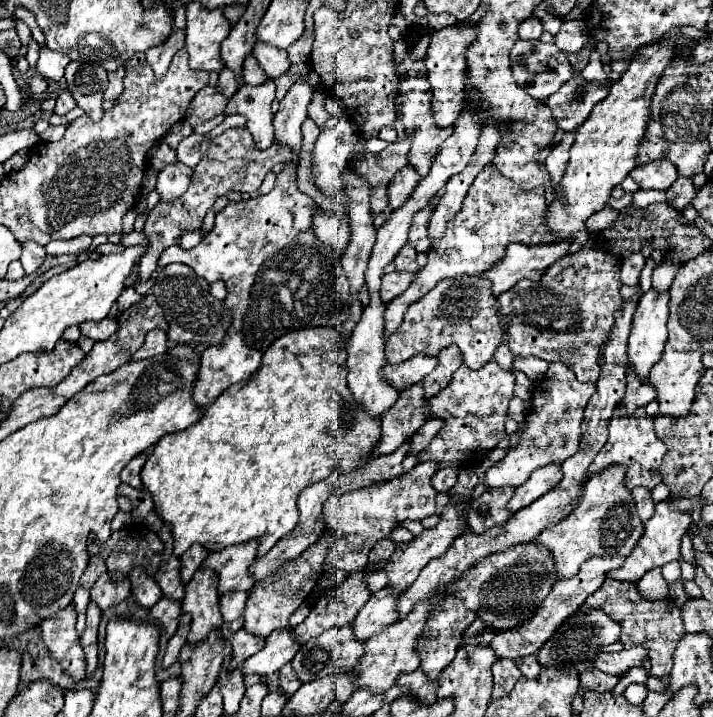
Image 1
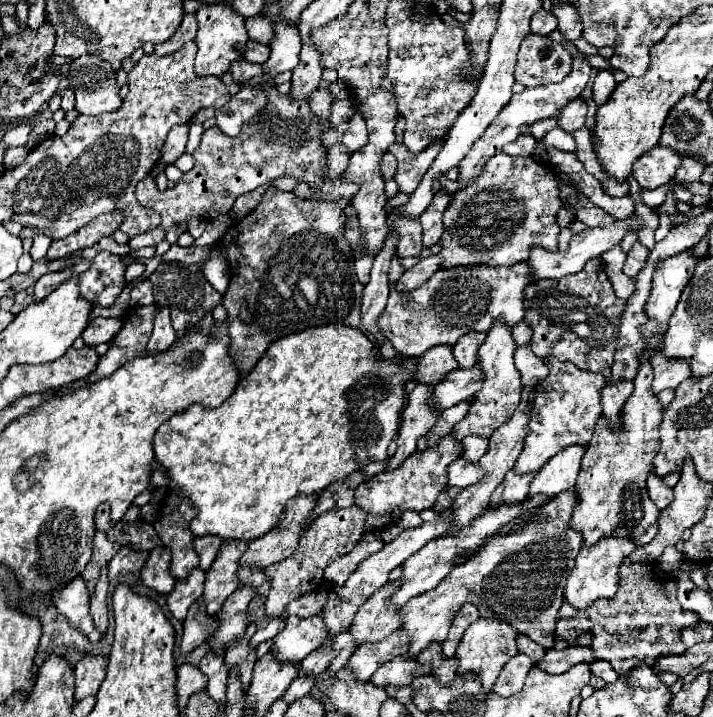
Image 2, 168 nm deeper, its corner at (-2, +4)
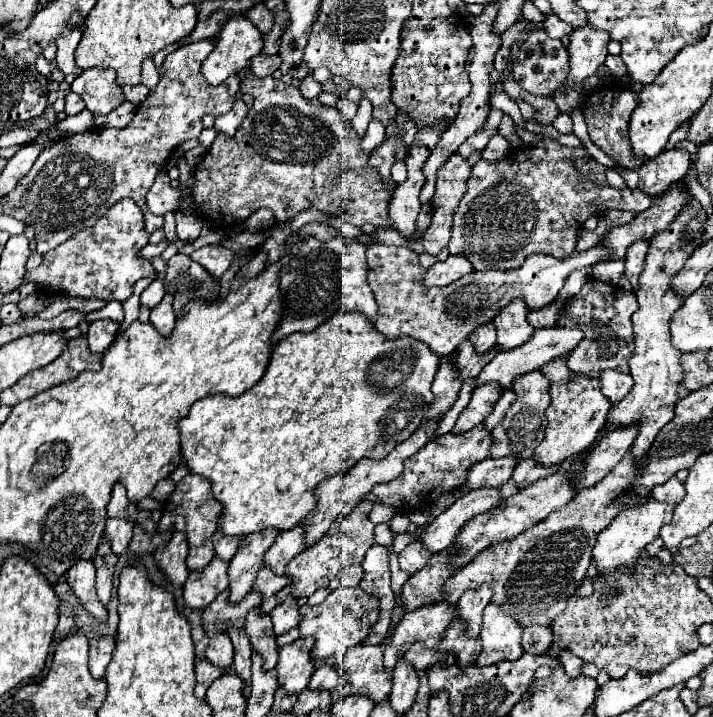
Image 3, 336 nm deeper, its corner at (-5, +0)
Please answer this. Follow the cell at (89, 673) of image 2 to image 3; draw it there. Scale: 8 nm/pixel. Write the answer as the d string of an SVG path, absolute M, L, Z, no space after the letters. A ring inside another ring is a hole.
M99 636L89 642L89 672L93 678L105 678L105 670L113 658L113 650L115 640L109 636Z

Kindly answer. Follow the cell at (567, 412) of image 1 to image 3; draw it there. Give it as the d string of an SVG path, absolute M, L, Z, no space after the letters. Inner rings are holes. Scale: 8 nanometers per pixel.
M565 356L553 358L551 362L541 366L541 372L545 378L549 378L549 394L551 404L545 410L545 416L549 420L545 428L543 442L535 448L533 460L541 466L559 466L567 458L573 458L575 454L581 454L597 440L599 430L603 428L603 418L607 418L607 410L611 408L609 398L603 396L599 380L585 378L579 374L571 374L565 366Z

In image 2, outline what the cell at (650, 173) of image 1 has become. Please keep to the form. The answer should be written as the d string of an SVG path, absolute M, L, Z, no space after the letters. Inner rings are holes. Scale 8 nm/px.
M654 146L654 150L650 150L648 154L642 154L636 160L632 174L642 188L658 188L662 184L668 184L674 178L680 162L682 162L682 156L676 154L676 150Z

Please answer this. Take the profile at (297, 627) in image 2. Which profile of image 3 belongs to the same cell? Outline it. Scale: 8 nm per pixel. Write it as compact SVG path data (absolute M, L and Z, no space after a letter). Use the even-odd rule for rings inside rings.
M341 586L339 590L331 592L325 598L325 602L321 602L319 606L301 606L299 612L303 616L303 620L299 624L299 636L315 638L315 644L311 648L311 658L321 660L321 658L329 658L341 650L345 654L351 646L357 646L367 636L369 626L377 620L379 602L375 596L363 592L361 588Z

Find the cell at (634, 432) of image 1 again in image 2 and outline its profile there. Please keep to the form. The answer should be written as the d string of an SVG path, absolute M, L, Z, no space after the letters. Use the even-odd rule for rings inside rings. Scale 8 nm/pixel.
M614 382L612 386L604 386L600 390L602 396L602 406L604 406L604 416L608 420L612 420L614 432L620 434L620 410L624 406L624 402L628 400L628 396L634 390L634 382Z

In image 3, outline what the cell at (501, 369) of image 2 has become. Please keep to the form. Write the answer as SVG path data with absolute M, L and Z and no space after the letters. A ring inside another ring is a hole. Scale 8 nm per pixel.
M515 298L515 302L507 304L493 318L499 350L503 350L503 352L513 350L531 338L533 328L527 324L527 314L529 314L529 310L527 310L527 306L523 306L523 300Z

